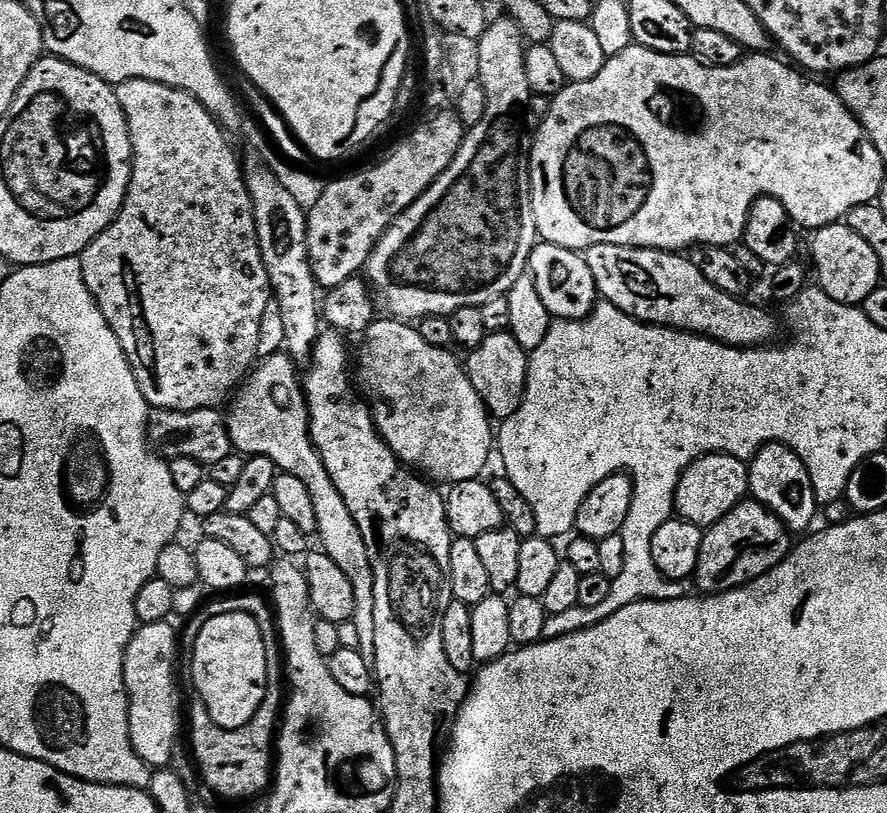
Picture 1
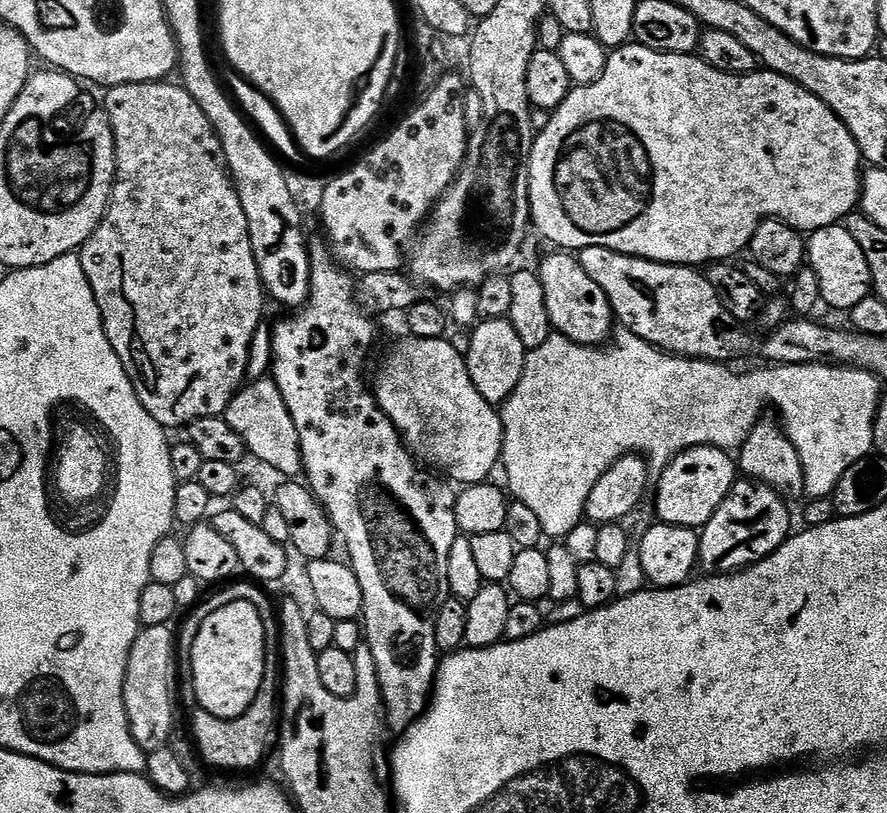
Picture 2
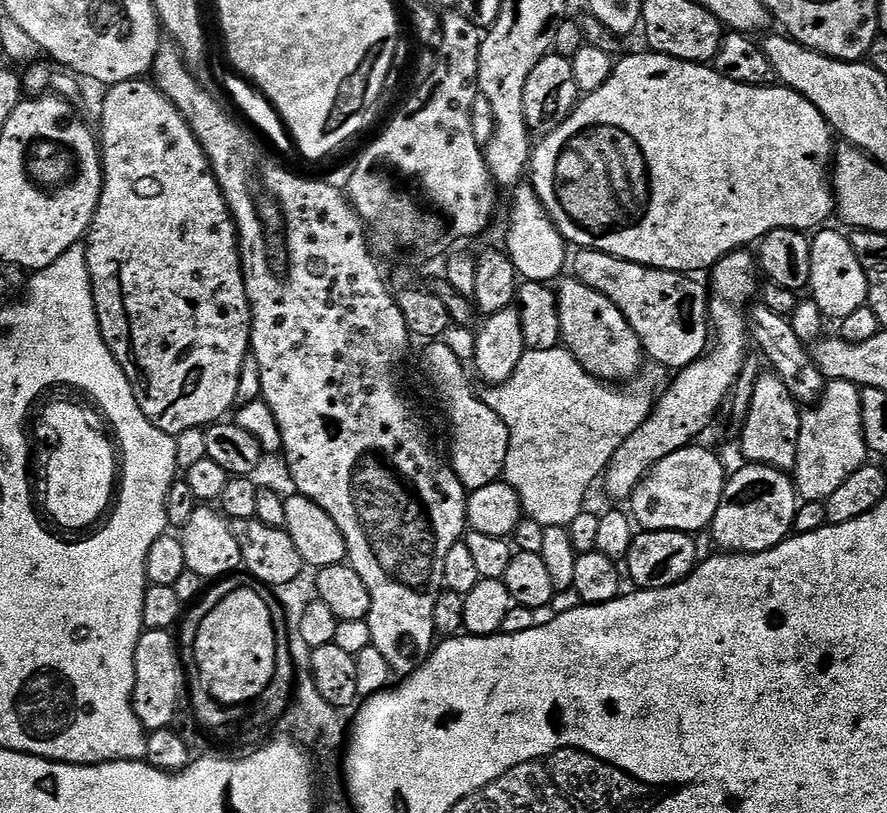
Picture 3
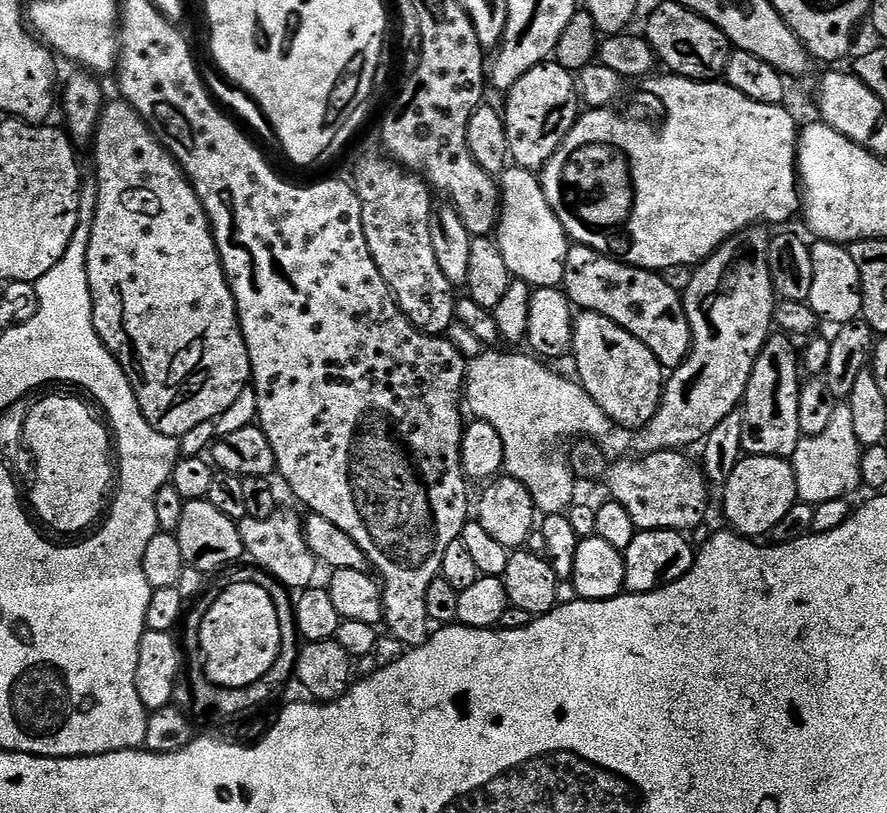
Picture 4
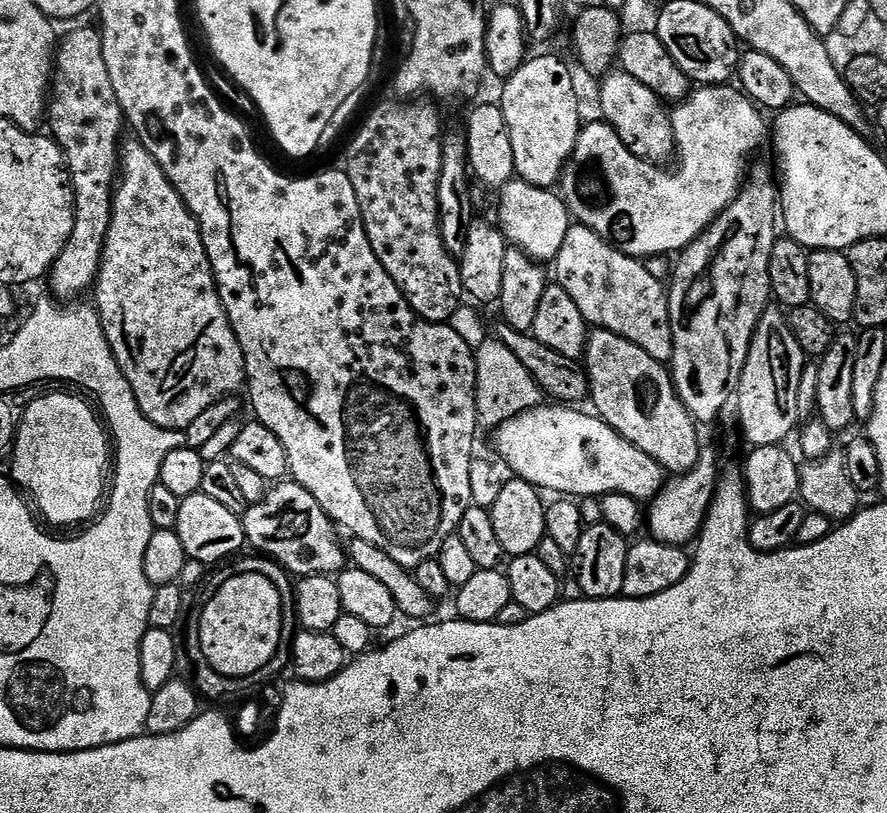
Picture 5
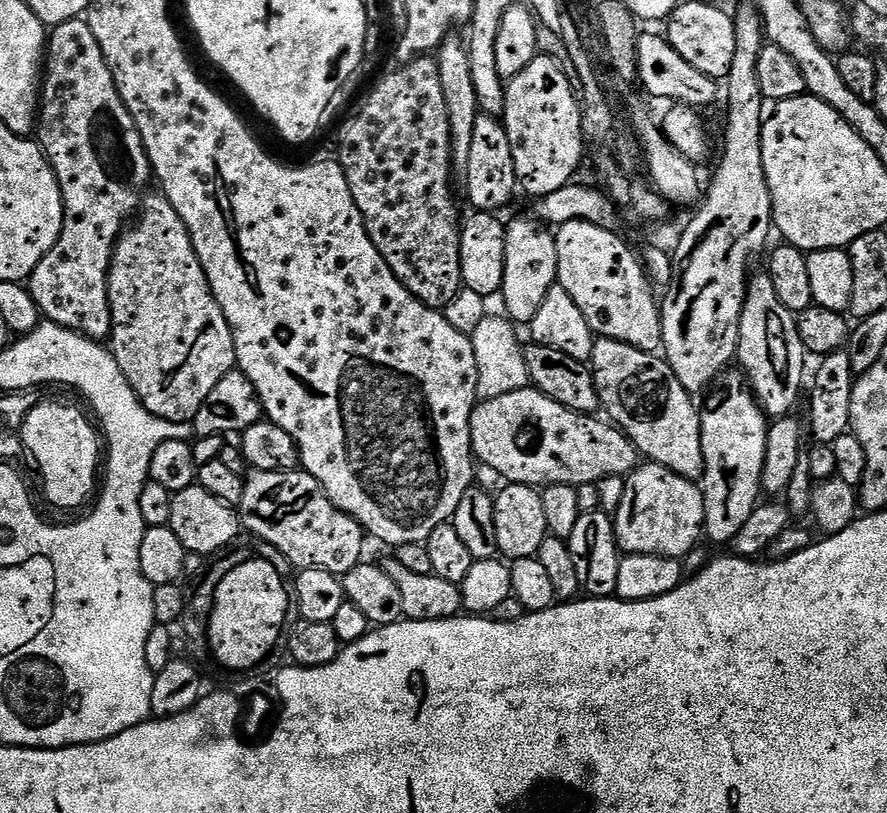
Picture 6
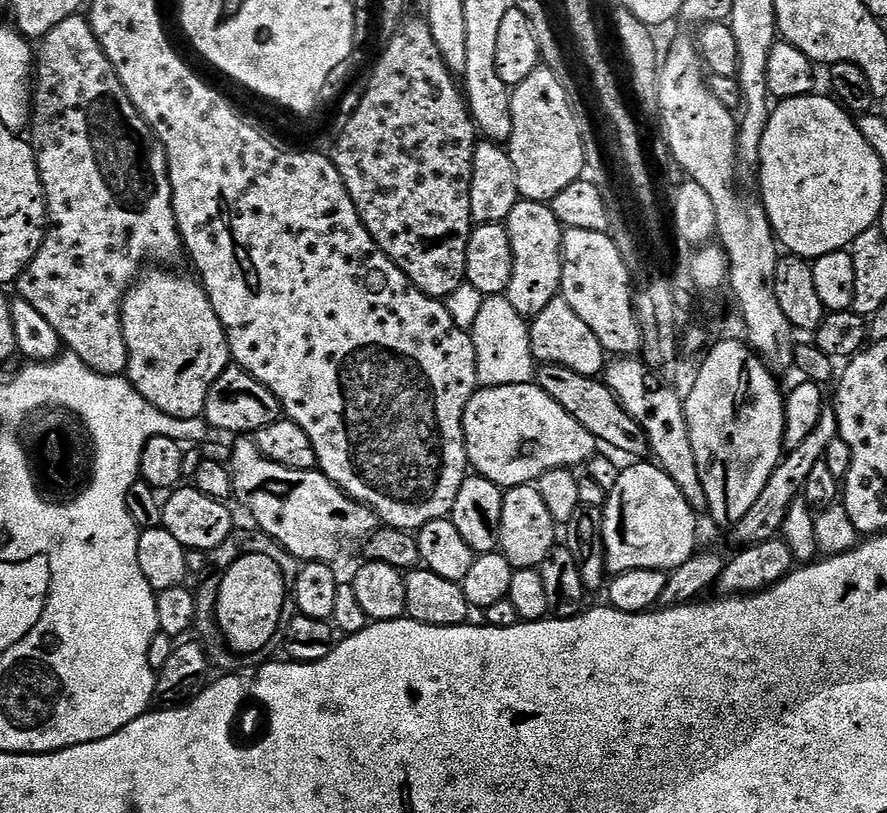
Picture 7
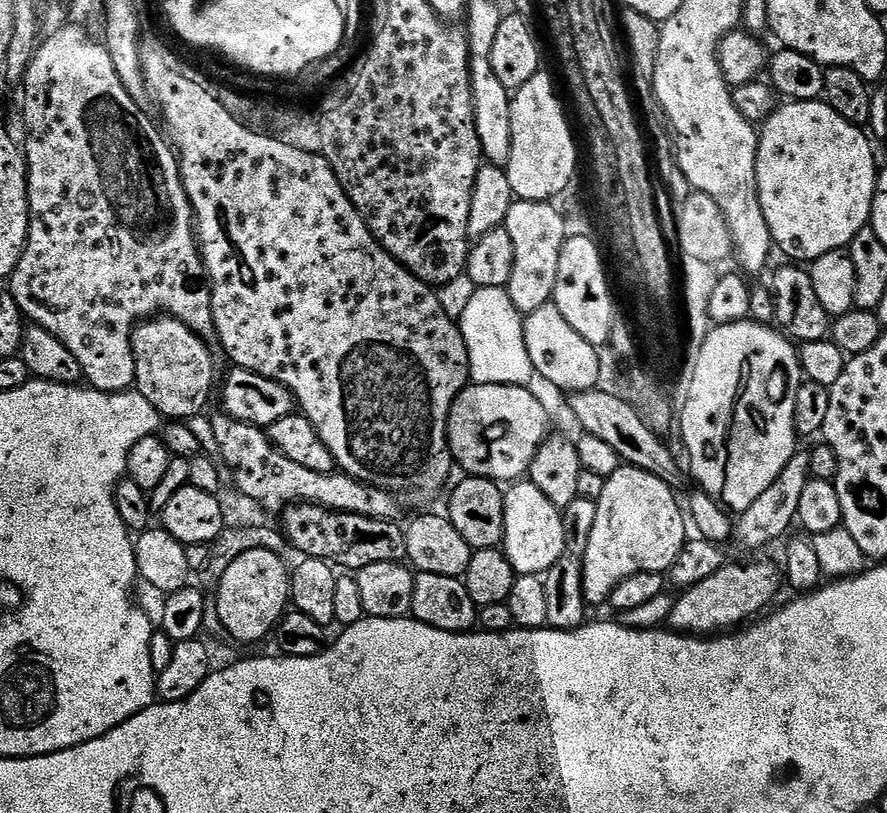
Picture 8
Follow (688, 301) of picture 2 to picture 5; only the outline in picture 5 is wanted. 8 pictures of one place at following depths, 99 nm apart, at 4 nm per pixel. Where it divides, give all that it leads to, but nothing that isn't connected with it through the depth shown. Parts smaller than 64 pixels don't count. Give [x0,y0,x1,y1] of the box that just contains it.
[554,228,672,362]

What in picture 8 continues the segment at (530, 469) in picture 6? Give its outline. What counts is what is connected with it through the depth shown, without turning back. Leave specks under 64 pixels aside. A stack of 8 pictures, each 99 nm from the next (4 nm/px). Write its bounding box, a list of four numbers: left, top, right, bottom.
[448,383,550,482]

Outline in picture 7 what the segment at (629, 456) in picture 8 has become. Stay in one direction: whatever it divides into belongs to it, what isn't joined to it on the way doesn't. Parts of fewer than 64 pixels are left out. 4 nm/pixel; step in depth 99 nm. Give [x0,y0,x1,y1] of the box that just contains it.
[536,364,649,458]

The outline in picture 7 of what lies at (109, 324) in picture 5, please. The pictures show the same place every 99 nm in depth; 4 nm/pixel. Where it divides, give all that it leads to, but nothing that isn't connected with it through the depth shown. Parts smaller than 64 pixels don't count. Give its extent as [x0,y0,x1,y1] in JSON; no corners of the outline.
[120,270,230,420]

